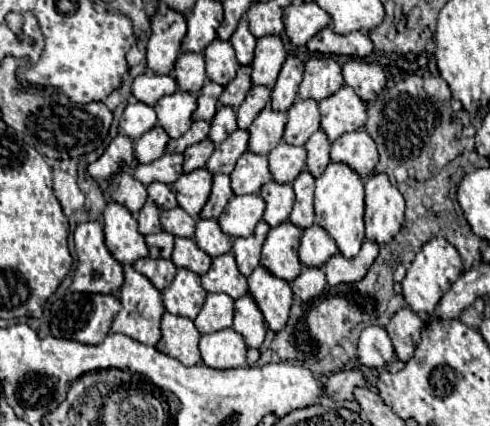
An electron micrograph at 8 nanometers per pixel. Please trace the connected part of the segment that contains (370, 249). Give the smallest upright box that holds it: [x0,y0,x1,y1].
[325,240,379,286]

